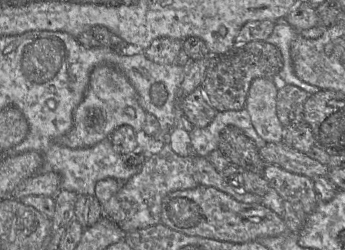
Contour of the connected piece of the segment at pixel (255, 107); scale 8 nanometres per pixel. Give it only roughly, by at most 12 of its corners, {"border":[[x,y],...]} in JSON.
{"border":[[272,79],[251,82],[245,104],[267,143],[283,141]]}

